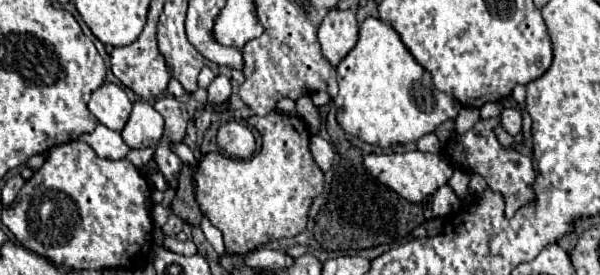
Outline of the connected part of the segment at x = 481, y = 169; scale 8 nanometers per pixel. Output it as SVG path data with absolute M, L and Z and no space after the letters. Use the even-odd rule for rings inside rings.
M499 118L479 120L469 132L459 134L459 136L449 138L447 142L443 142L441 154L453 168L483 176L489 190L499 192L503 196L505 216L513 218L517 214L517 210L535 202L535 170L533 170L533 164L531 164L529 156L523 156L521 152L517 152L513 148L505 148L497 140L495 128L499 128L499 126L501 126Z

